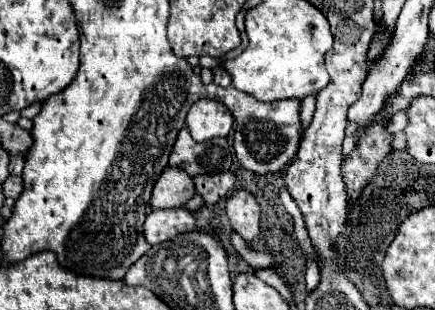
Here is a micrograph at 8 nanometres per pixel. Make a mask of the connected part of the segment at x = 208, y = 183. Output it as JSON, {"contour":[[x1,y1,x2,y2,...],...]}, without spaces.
{"contour":[[215,173,215,175,199,175,193,179,195,193,199,193,205,205,215,205,219,199,227,197,235,187,233,173]]}

